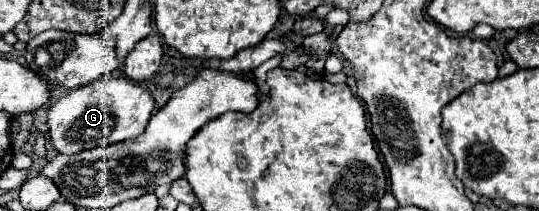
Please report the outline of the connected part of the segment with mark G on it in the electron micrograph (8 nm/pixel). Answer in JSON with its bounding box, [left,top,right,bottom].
[48,78,156,154]

